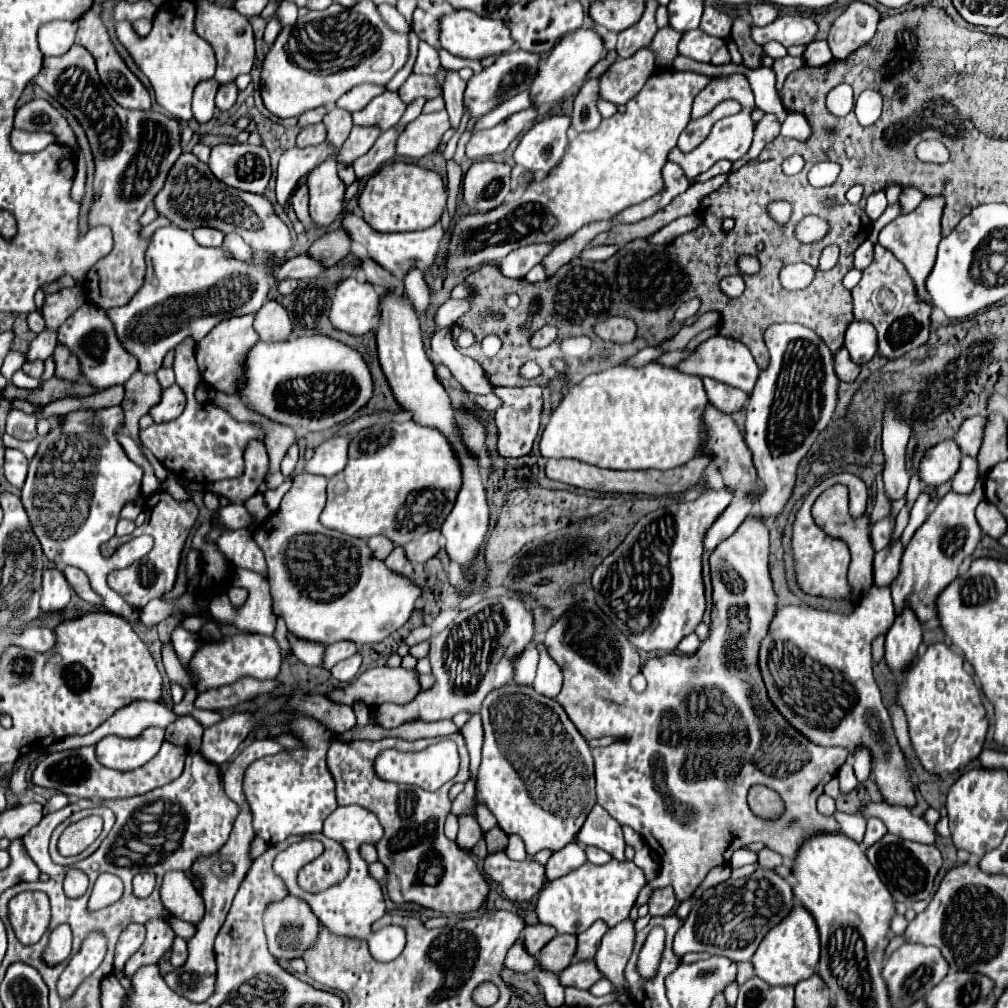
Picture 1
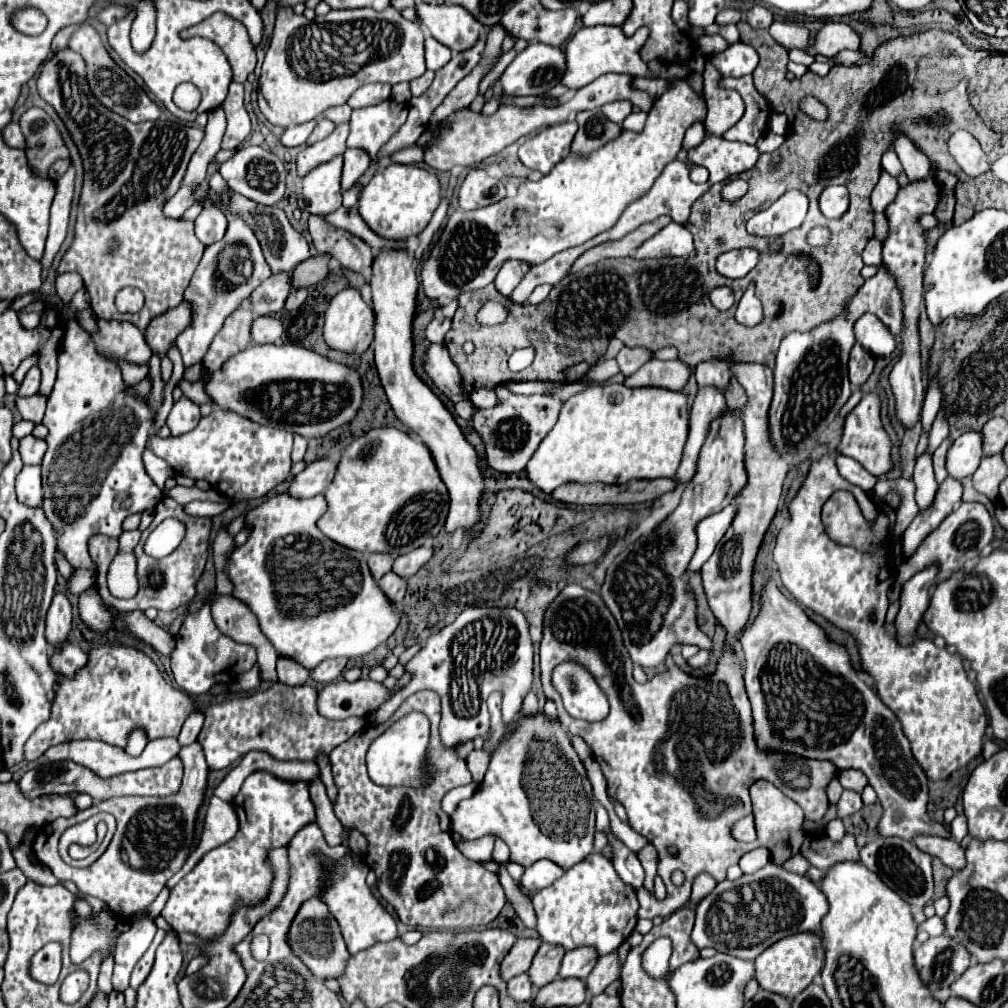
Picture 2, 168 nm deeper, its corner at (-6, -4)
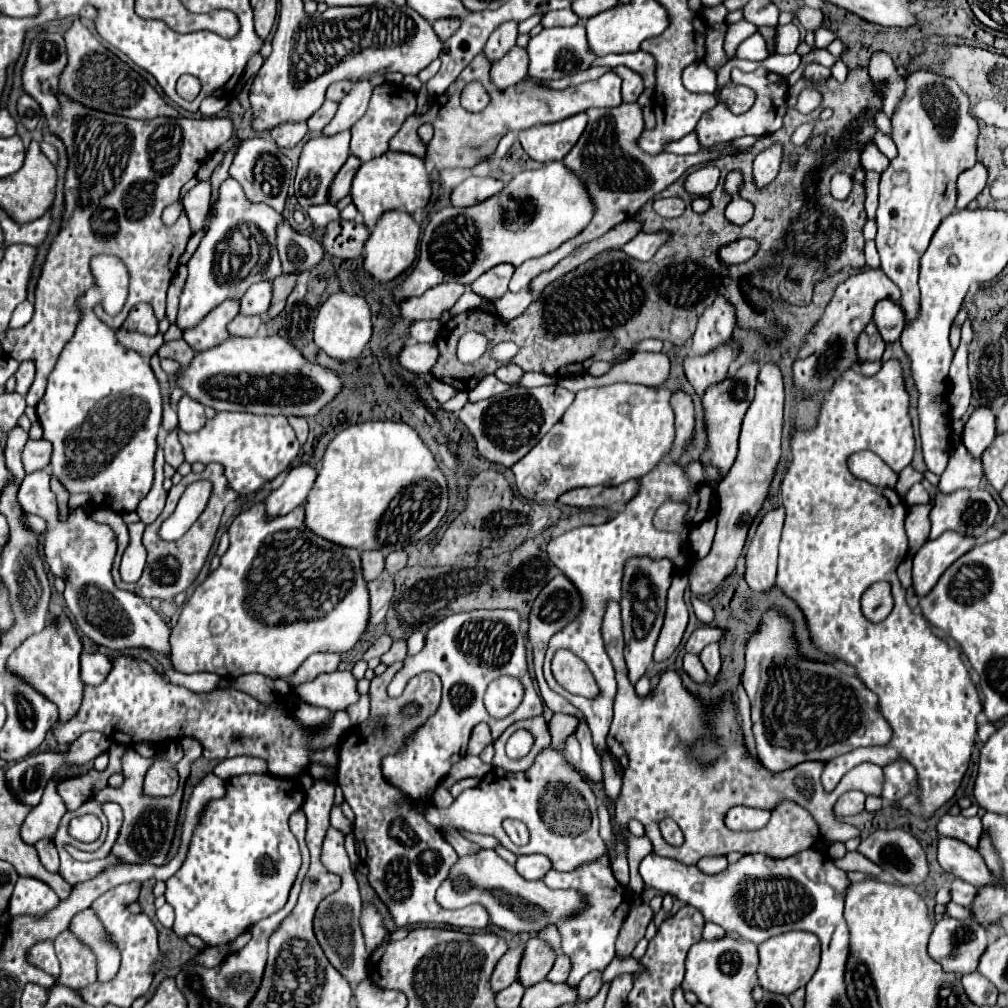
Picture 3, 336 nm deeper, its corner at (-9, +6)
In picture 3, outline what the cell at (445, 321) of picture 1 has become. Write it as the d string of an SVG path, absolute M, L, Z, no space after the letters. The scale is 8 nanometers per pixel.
M428 319L428 321L414 321L412 327L410 327L410 337L414 341L434 341L438 337L438 331L440 331L440 321L438 319Z

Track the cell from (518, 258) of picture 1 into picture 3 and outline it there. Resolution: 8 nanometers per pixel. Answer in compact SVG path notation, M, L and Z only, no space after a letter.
M500 263L496 267L492 267L492 271L486 271L484 275L480 275L480 279L476 279L476 283L472 283L472 291L484 297L500 297L508 291L508 283L510 277L514 273L514 265L508 263Z

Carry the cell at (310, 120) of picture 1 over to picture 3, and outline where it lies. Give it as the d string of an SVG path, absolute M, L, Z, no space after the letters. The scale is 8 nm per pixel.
M304 121L300 123L280 123L278 127L272 127L270 135L280 147L294 147L304 135L308 133L308 127Z

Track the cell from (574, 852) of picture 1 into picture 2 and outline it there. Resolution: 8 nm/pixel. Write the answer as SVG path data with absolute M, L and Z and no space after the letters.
M541 859L541 861L537 861L525 869L525 873L521 877L521 885L529 891L539 891L543 887L549 887L561 875L563 875L561 867L557 867L553 861Z

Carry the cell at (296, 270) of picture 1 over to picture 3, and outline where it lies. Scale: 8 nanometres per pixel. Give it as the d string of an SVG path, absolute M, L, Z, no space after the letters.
M260 281L240 299L242 315L266 315L272 303L272 281Z

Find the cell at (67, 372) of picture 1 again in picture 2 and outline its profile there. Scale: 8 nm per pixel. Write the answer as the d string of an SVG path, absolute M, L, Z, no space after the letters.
M83 289L75 293L71 303L65 307L65 311L69 313L69 321L59 351L57 381L47 399L47 411L43 417L43 425L49 429L49 435L45 437L49 449L43 457L41 467L43 467L43 493L45 493L43 511L59 533L57 549L67 557L67 561L73 567L95 569L87 551L89 537L93 533L119 537L123 533L121 529L123 519L127 515L153 509L163 497L163 491L147 475L141 459L153 427L155 417L153 409L147 403L147 399L125 393L127 385L121 377L119 365L113 365L113 361L105 361L105 357L101 357L101 353L97 353L97 347L93 345L91 333L81 329L81 325L75 321L73 313L83 311L87 307L89 307L89 295Z

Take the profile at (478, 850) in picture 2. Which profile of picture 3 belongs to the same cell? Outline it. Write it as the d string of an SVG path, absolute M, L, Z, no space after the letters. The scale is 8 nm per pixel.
M548 925L548 927L540 929L540 931L538 931L538 937L540 937L540 939L544 939L548 945L552 945L556 951L560 951L560 935L558 935L556 927Z

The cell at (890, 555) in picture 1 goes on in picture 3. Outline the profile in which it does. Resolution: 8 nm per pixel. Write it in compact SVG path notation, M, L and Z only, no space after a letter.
M956 443L952 447L948 467L940 475L936 491L954 493L958 489L978 489L982 473L982 463L978 459L972 459L962 443Z

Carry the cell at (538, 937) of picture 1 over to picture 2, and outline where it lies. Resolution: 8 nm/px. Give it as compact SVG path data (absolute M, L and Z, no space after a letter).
M517 939L511 953L505 955L505 959L501 961L501 979L509 981L521 973L525 973L533 961L533 955L537 953L539 947L539 939Z

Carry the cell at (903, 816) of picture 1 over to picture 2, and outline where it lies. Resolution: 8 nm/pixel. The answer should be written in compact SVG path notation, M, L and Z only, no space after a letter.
M917 837L915 845L929 853L931 857L937 857L945 867L951 871L961 871L965 867L965 849L961 843L953 839L941 839L941 837Z

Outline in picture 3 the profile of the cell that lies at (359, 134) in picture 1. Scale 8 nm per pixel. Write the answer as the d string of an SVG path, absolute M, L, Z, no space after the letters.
M350 155L348 161L342 165L342 169L338 171L336 179L332 181L332 187L330 187L330 203L338 203L342 197L346 197L350 193L350 187L352 187L352 179L356 175L356 171L360 169L362 161L356 157L356 155Z

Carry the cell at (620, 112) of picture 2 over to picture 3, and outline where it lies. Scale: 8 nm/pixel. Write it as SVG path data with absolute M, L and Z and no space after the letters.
M620 65L614 69L614 73L622 79L622 101L626 103L634 103L638 99L638 95L644 91L644 83L642 77L638 73L634 73L632 69Z

